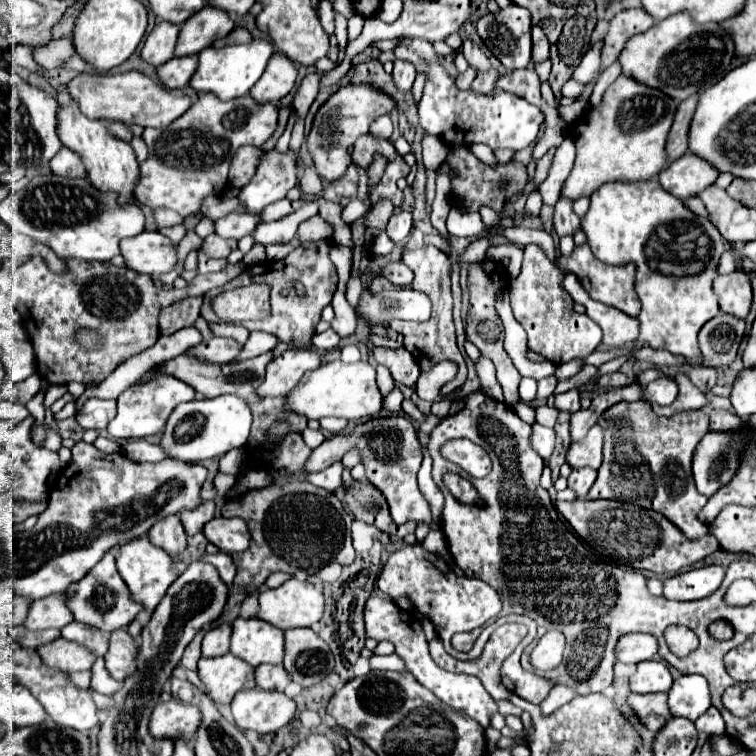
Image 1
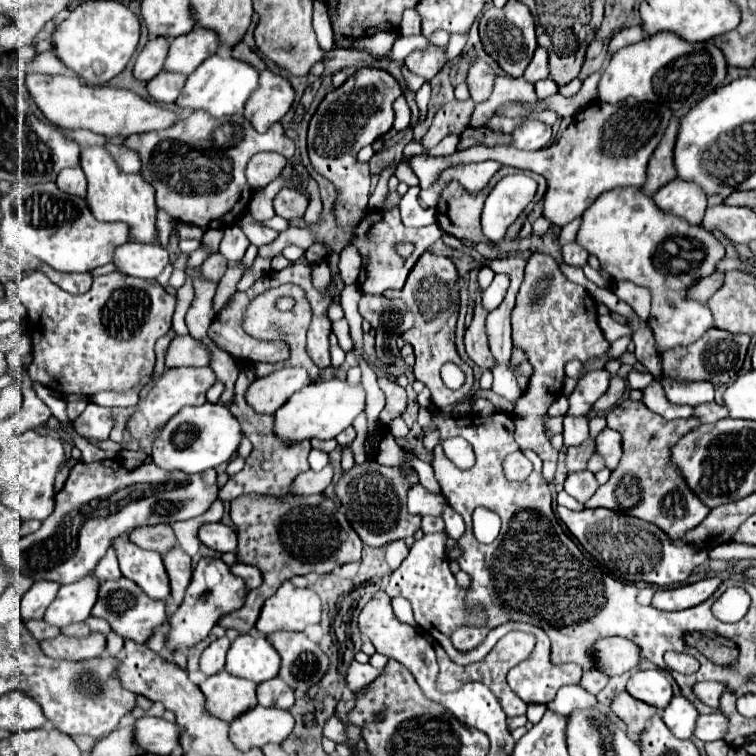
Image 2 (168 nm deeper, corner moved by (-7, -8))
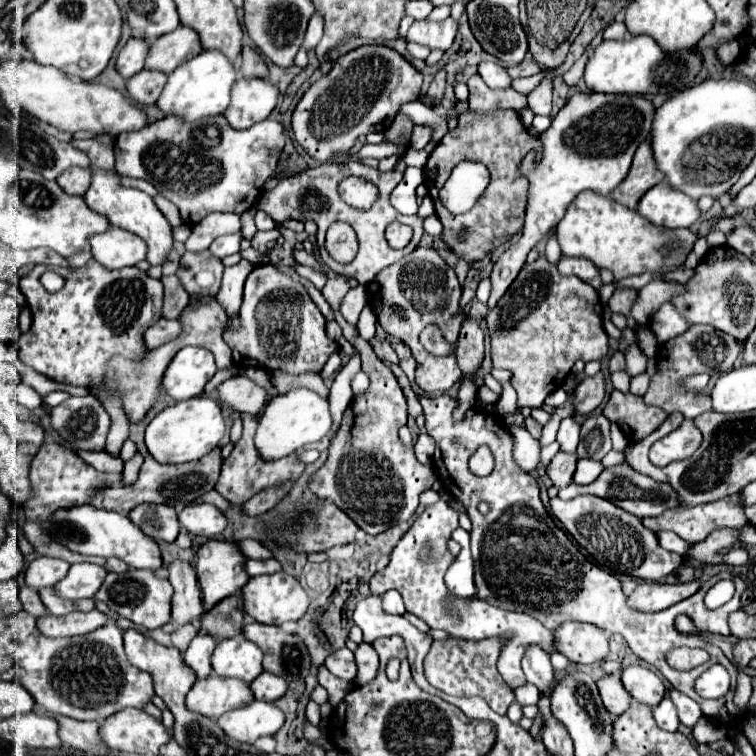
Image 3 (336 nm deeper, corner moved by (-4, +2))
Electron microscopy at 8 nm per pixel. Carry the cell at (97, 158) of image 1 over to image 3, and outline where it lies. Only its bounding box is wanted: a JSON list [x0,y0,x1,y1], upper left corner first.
[85,167,173,265]

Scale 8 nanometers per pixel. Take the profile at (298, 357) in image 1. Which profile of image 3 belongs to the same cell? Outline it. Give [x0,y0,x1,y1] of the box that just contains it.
[217,375,267,415]

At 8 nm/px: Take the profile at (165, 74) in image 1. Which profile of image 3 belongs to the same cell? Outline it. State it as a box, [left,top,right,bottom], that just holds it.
[127,69,167,105]

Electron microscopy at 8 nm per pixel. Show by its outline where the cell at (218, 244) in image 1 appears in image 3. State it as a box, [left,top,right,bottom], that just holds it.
[177,251,221,295]

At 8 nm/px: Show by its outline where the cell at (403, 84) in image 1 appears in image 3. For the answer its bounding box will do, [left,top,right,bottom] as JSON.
[407,17,457,51]

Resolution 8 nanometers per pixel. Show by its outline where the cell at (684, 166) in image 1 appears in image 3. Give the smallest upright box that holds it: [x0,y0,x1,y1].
[637,181,699,229]

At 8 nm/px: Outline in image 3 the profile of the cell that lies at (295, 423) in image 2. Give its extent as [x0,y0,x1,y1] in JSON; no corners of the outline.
[255,387,331,461]

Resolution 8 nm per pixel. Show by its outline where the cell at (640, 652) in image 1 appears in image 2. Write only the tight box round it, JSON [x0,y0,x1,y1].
[598,637,640,675]

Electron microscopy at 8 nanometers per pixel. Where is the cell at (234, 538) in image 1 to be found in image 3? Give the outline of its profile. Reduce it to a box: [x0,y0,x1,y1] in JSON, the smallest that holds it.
[179,503,227,537]

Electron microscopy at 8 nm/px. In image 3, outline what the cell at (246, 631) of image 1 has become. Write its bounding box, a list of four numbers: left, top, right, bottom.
[211,635,263,683]

